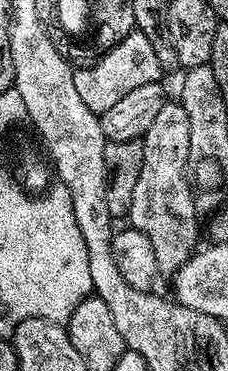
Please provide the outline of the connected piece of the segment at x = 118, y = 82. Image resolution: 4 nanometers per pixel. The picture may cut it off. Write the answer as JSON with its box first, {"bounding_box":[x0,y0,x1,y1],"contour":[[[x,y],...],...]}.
{"bounding_box":[73,29,163,115],"contour":[[[134,29],[115,48],[111,48],[102,54],[100,58],[92,59],[88,63],[90,66],[77,66],[73,72],[75,89],[79,92],[79,97],[83,99],[83,104],[91,108],[91,112],[101,115],[107,112],[118,102],[123,100],[135,88],[143,88],[143,84],[155,84],[161,82],[163,71],[159,64],[159,56],[155,56],[155,47],[143,32]]]}

